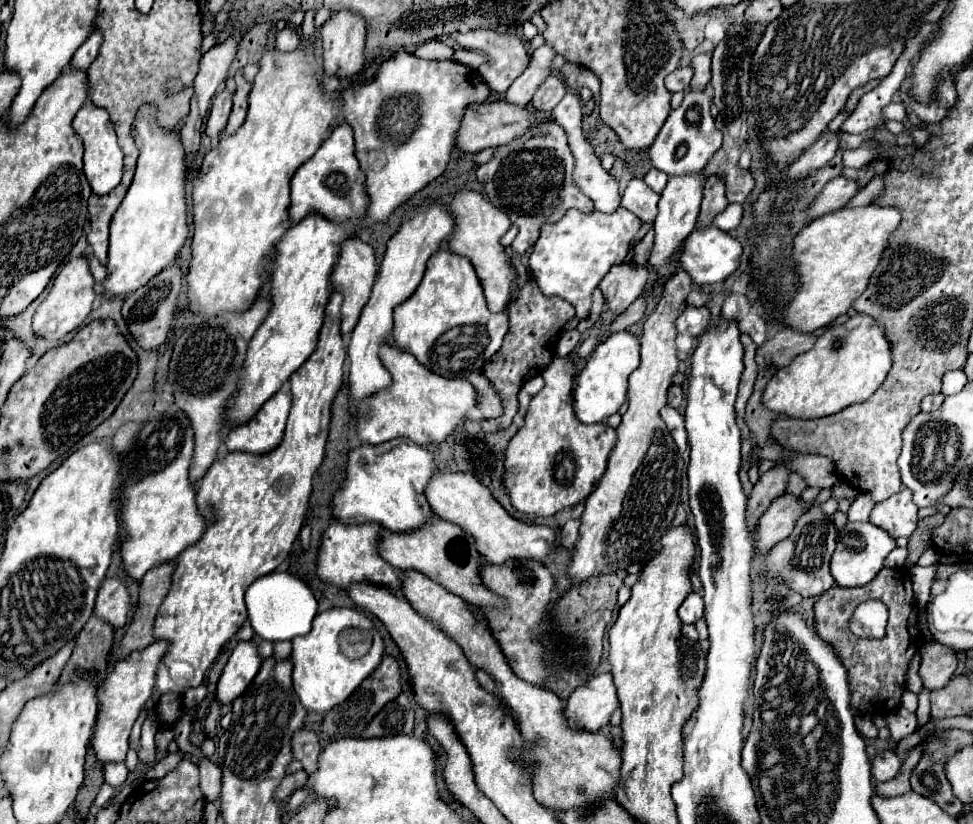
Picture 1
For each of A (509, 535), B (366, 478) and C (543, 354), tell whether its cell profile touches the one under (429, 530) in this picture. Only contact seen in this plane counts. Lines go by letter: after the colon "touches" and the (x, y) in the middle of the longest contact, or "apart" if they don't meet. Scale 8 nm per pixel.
A: touches (463, 531)
B: touches (408, 529)
C: apart

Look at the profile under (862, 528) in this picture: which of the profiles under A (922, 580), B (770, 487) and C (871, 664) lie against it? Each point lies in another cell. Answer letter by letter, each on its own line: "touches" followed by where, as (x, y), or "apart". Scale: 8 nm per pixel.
A: apart
B: apart
C: touches (860, 585)

